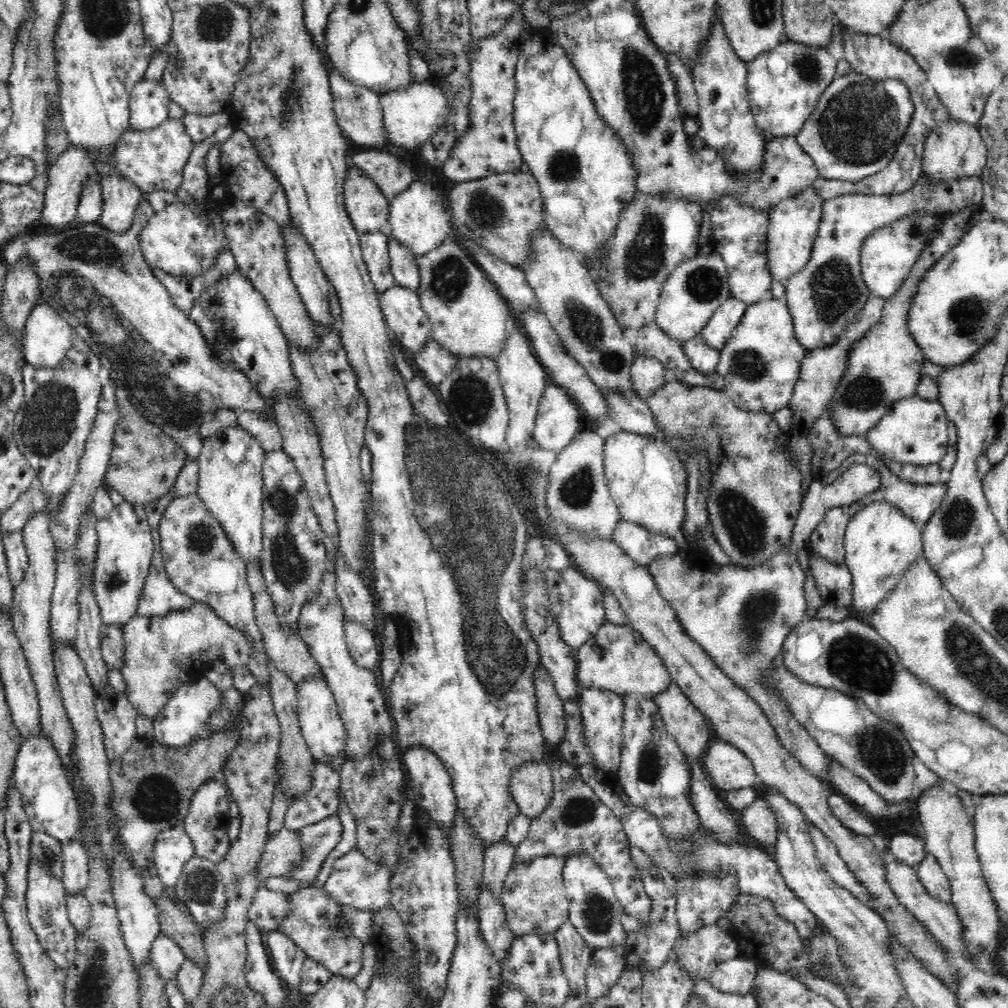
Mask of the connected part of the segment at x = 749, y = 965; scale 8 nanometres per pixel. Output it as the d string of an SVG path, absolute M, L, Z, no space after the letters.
M737 957L720 964L709 981L720 992L744 996L751 992L759 967L752 959Z

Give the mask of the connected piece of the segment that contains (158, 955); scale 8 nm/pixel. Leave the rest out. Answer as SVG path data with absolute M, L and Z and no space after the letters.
M160 934L159 938L153 943L151 960L162 981L168 982L177 979L178 972L184 965L186 956L178 944Z

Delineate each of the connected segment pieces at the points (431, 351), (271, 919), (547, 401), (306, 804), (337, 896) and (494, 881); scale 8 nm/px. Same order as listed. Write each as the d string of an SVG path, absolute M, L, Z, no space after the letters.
M431 336L428 338L426 346L411 358L416 362L416 366L422 372L422 376L426 378L426 382L435 387L452 374L454 366L456 366L456 362L459 360L457 356L450 354Z
M264 884L259 886L254 902L248 910L248 918L258 929L274 931L278 924L288 916L290 899L285 893L268 890Z
M552 382L546 385L533 431L540 449L558 455L573 442L581 431L578 410L580 408L563 388Z
M314 760L310 788L289 802L285 814L285 827L299 831L305 826L334 816L339 809L341 776L328 764Z
M358 849L343 854L336 862L326 884L323 886L326 893L332 897L337 905L352 907L352 909L381 912L391 906L391 876L392 872L378 862L372 862Z
M502 839L492 843L485 848L483 854L483 880L488 883L488 890L497 898L502 898L503 886L509 873L509 870L514 866L515 846L508 842L508 839Z

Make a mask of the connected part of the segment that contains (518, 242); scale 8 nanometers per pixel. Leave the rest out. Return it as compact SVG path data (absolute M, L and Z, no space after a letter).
M514 171L509 173L491 174L486 178L456 183L447 198L448 210L452 212L454 228L457 235L472 239L484 250L500 258L508 264L520 268L531 251L531 236L536 229L546 227L542 195L536 178L530 172Z

